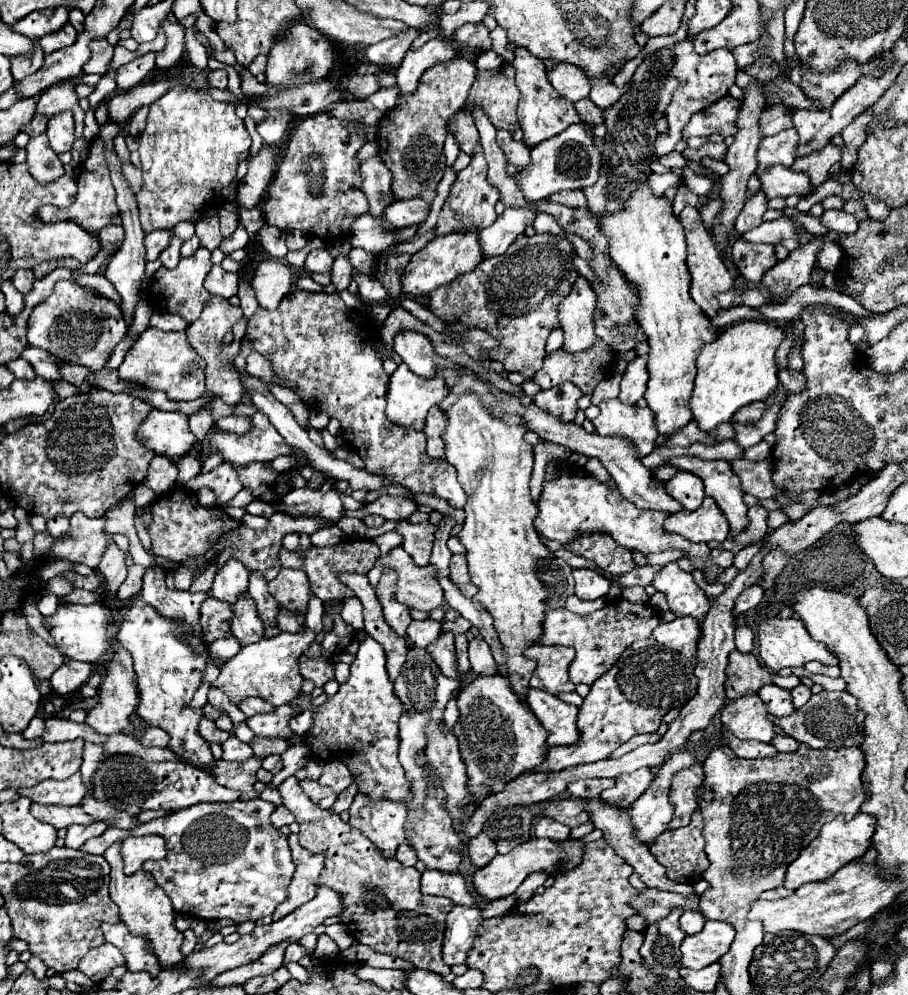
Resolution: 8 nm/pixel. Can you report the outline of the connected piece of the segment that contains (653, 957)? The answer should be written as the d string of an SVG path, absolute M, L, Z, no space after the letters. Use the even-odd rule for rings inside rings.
M672 910L664 918L664 922L648 926L644 932L644 944L640 948L640 954L654 974L668 974L676 978L680 976L680 944L686 936L678 922L682 912L684 910Z

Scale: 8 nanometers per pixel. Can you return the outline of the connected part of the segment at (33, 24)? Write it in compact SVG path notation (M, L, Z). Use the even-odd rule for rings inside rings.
M66 6L46 8L46 10L38 10L34 14L28 14L26 18L22 18L22 22L14 22L12 26L20 34L26 34L28 38L36 40L50 32L58 32L68 22L68 14L70 14L70 8L66 8Z

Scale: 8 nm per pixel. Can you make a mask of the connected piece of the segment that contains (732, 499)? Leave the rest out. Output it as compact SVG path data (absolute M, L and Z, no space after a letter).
M672 458L672 464L678 468L678 470L686 470L686 472L692 472L696 474L698 478L702 478L704 482L704 492L706 496L712 496L716 500L716 504L720 506L720 510L724 512L724 516L728 518L730 522L730 538L726 538L724 542L712 541L708 543L709 548L712 550L714 548L722 548L723 550L728 550L730 552L740 552L744 546L738 546L738 542L734 542L734 534L740 534L740 530L746 530L746 524L750 522L746 512L748 512L748 506L744 504L742 500L742 488L740 488L740 480L738 476L732 472L730 464L724 462L724 460L716 460L716 462L706 462L702 458Z

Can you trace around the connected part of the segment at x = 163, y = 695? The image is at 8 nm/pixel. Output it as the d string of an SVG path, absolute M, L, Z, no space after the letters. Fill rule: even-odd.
M140 598L136 600L136 604L128 610L126 620L120 626L118 632L118 642L132 654L134 658L134 672L138 674L136 678L136 686L138 686L138 710L136 714L140 718L146 718L146 722L150 722L150 726L158 726L162 730L166 730L170 734L170 750L184 762L190 762L194 766L200 768L208 768L214 764L214 756L208 748L208 742L198 734L198 722L204 718L202 710L192 708L190 700L194 696L194 692L198 690L198 686L202 684L202 676L204 676L204 668L206 668L206 656L204 654L196 654L192 646L188 646L184 640L188 640L190 636L186 636L184 632L178 630L174 620L162 618L152 606L146 606Z

